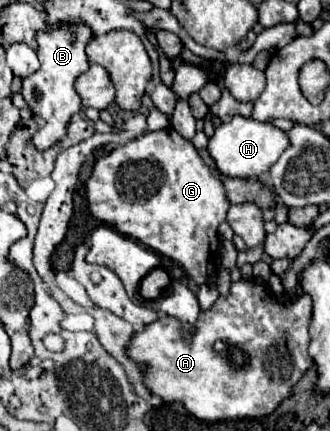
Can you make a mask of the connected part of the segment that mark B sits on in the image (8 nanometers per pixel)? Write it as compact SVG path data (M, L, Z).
M57 24L55 28L47 28L37 32L37 54L41 62L41 70L27 76L23 80L23 96L27 104L31 106L33 114L45 120L45 126L39 128L39 132L33 136L33 142L39 150L51 148L55 142L59 142L65 136L65 128L73 114L81 110L81 98L75 90L75 80L79 74L89 70L89 58L85 54L85 46L91 40L93 32L87 24Z

